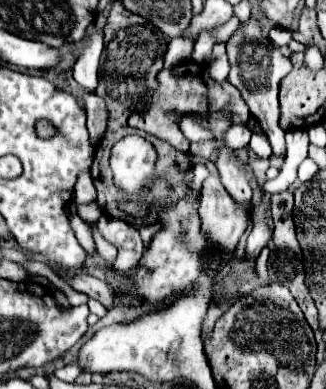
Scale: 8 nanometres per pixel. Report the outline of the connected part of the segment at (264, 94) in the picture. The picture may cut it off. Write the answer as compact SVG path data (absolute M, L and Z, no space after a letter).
M252 17L246 23L240 23L236 33L228 39L230 55L234 55L236 41L238 41L238 63L232 61L228 81L240 91L246 105L250 107L250 113L260 121L260 127L272 145L272 153L282 155L286 151L286 147L284 147L284 131L278 125L278 113L280 111L278 111L278 91L276 89L278 89L278 83L282 81L282 77L292 69L292 63L276 47L272 47L270 39L264 37L262 25L256 17Z

